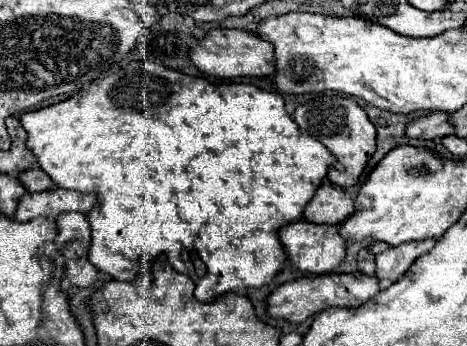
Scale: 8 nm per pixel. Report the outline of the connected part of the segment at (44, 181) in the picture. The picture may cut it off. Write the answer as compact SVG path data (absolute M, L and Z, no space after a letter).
M34 166L30 170L20 172L18 180L24 184L24 188L28 192L44 192L44 190L56 190L58 188L40 166Z

